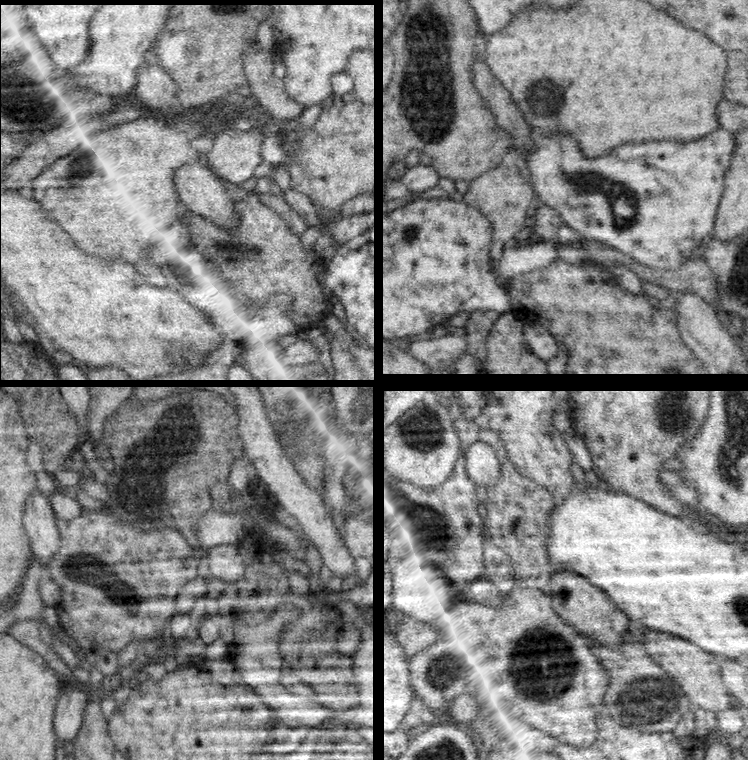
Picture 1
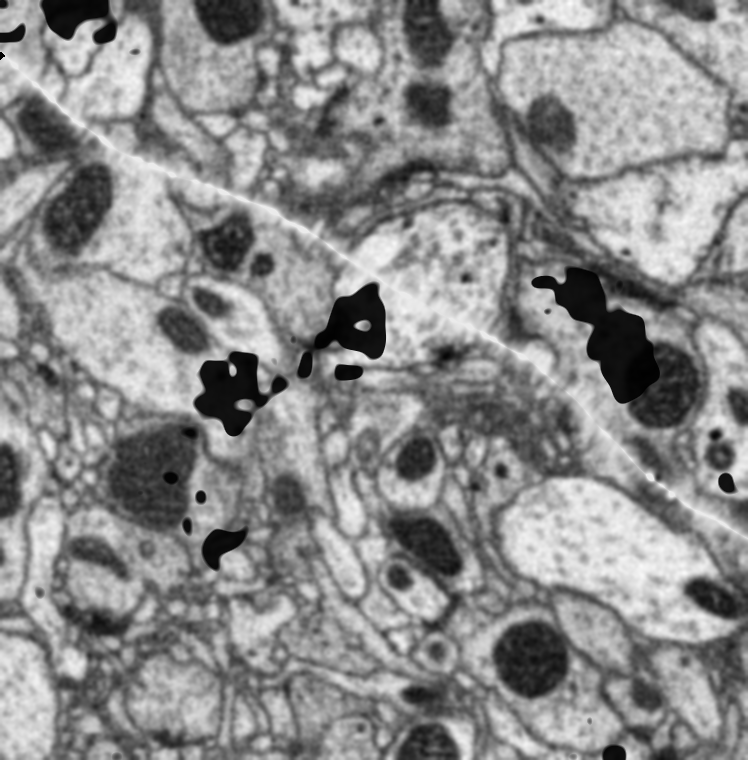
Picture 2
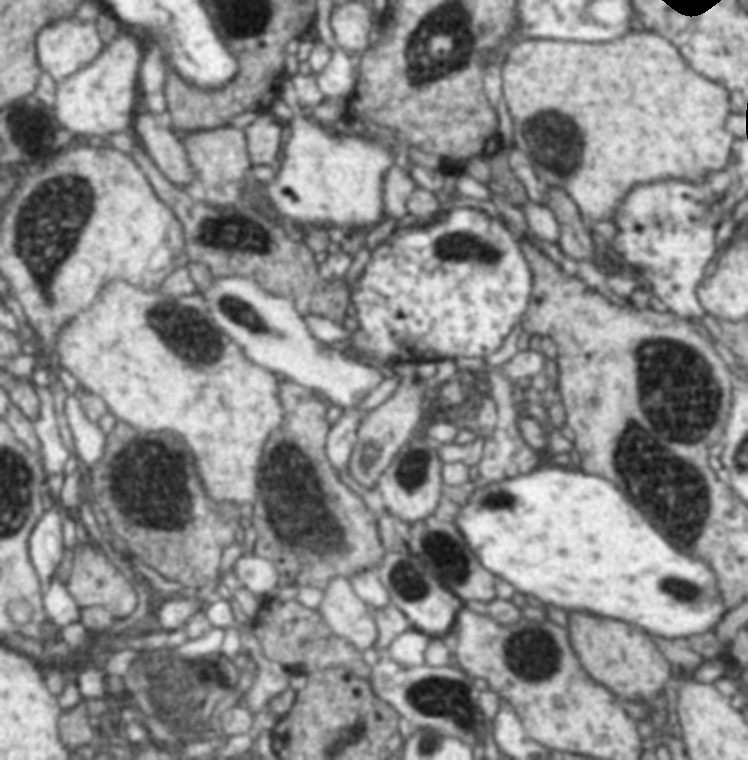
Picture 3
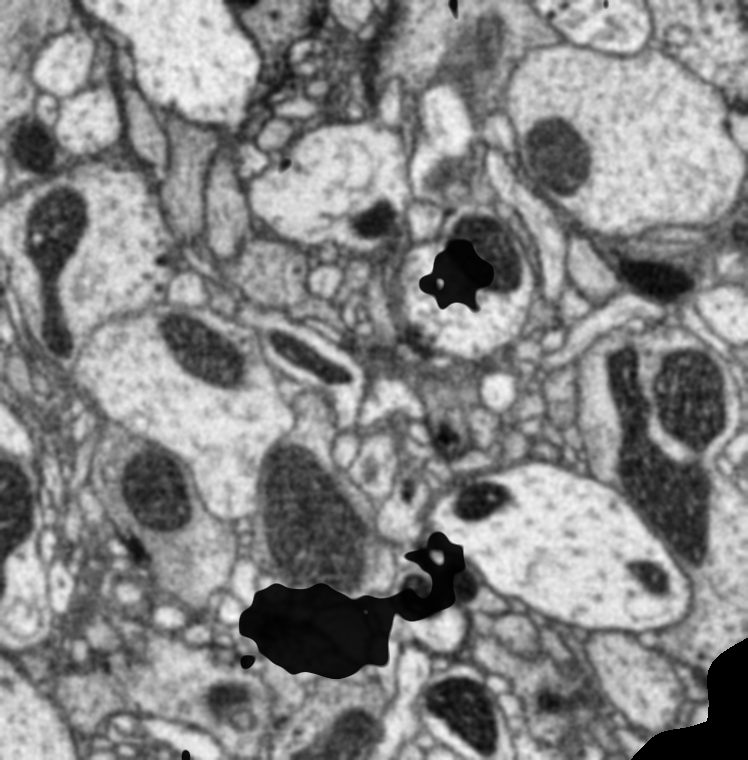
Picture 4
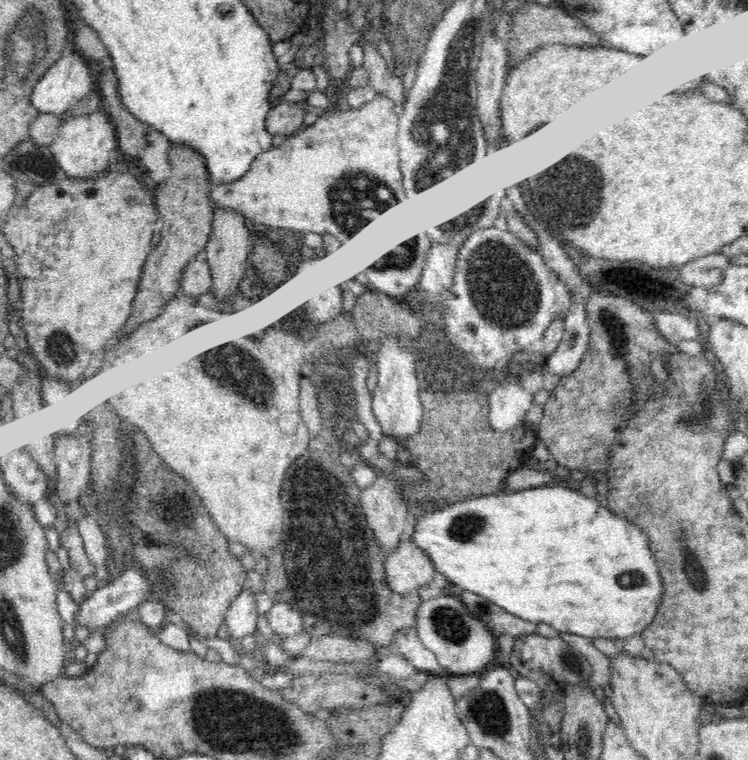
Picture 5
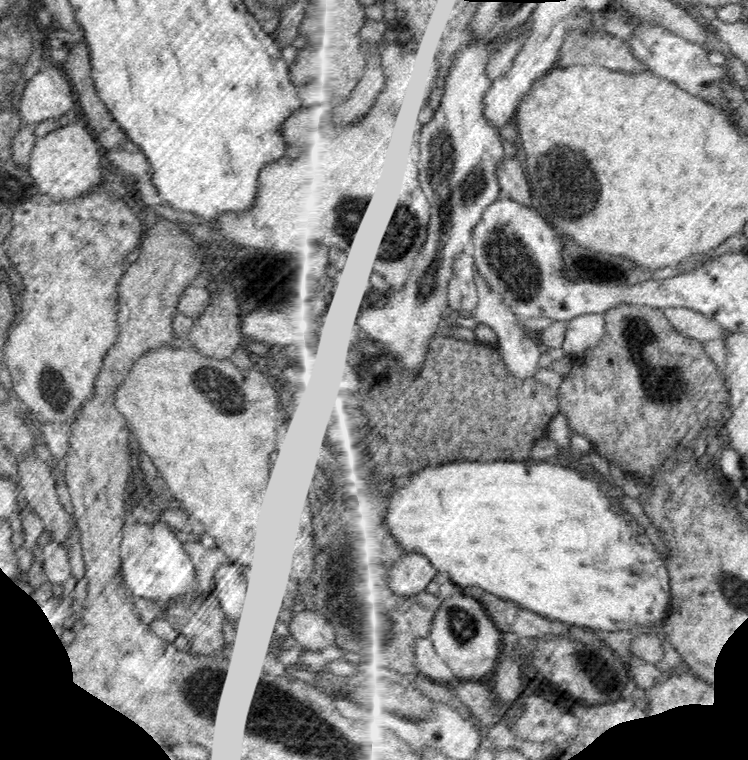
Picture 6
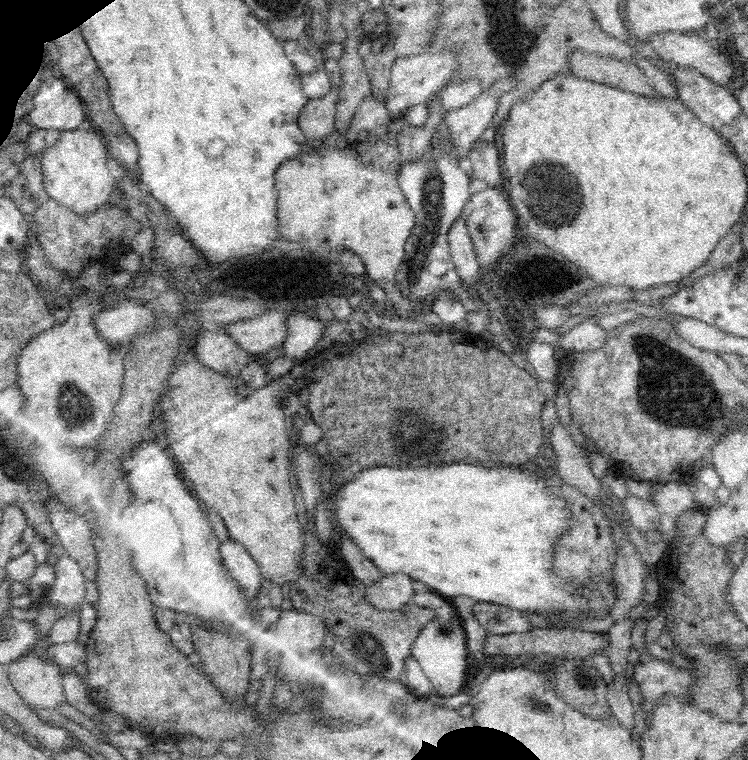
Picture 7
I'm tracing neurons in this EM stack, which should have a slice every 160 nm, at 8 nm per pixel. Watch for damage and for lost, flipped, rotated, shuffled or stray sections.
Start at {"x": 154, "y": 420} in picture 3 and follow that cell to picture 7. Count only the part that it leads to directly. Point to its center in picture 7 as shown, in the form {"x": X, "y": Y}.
{"x": 232, "y": 443}

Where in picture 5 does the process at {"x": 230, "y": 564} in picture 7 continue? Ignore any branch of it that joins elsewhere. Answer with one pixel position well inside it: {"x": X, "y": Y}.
{"x": 242, "y": 616}

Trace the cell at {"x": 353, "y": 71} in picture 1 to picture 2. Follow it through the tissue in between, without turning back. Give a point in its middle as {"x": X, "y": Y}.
{"x": 358, "y": 49}

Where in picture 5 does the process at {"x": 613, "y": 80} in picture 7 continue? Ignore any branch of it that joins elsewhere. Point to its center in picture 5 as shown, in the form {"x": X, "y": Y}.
{"x": 536, "y": 26}

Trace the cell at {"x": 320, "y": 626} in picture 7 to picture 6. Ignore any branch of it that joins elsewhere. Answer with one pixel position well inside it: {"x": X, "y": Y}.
{"x": 313, "y": 632}

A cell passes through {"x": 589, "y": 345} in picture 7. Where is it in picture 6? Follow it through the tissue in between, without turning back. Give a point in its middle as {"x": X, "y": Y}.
{"x": 585, "y": 332}

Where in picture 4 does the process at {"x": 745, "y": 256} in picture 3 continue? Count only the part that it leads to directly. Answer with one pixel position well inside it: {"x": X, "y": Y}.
{"x": 734, "y": 314}

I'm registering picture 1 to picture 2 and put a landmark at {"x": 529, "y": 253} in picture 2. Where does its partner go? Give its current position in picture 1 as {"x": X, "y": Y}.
{"x": 523, "y": 250}

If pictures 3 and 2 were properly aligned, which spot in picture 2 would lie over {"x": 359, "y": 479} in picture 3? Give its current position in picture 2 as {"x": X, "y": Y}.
{"x": 359, "y": 492}

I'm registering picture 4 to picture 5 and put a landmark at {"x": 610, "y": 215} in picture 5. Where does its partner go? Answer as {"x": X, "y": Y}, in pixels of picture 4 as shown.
{"x": 596, "y": 199}

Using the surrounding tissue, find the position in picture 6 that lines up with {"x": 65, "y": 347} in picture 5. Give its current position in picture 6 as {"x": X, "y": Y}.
{"x": 49, "y": 363}

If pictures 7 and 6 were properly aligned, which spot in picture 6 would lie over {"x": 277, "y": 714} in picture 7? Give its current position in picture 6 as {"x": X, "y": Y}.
{"x": 288, "y": 720}

